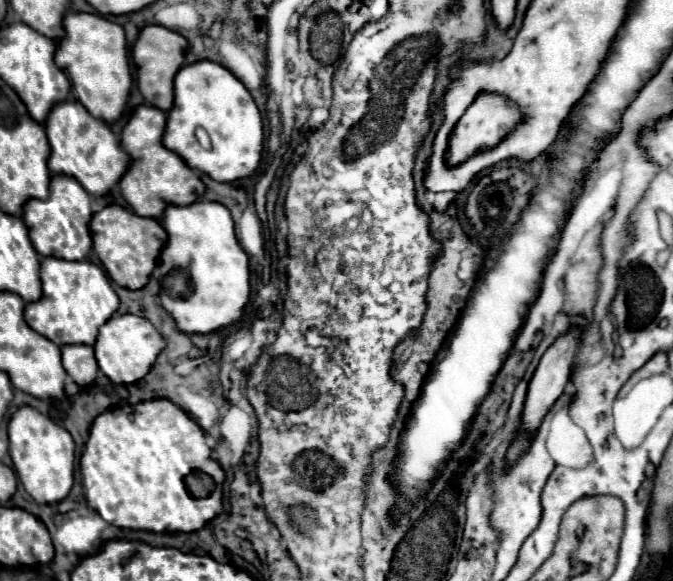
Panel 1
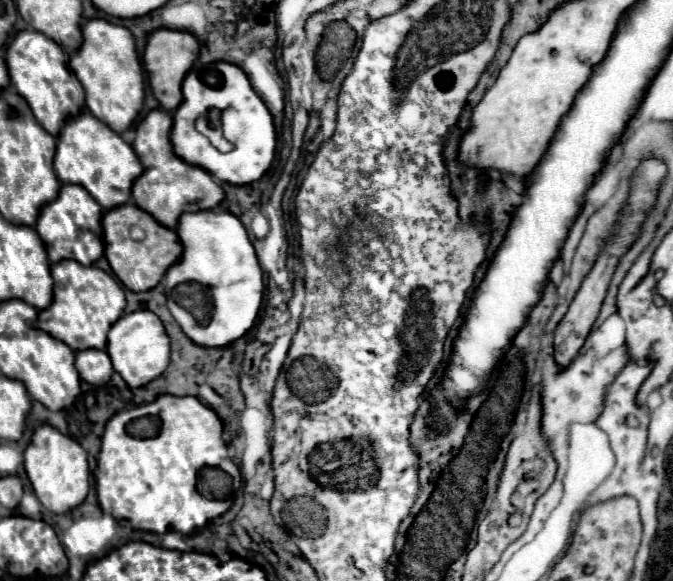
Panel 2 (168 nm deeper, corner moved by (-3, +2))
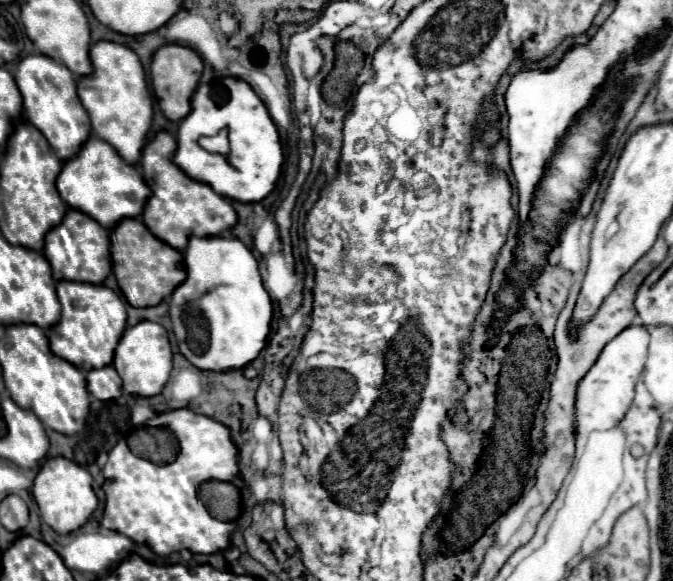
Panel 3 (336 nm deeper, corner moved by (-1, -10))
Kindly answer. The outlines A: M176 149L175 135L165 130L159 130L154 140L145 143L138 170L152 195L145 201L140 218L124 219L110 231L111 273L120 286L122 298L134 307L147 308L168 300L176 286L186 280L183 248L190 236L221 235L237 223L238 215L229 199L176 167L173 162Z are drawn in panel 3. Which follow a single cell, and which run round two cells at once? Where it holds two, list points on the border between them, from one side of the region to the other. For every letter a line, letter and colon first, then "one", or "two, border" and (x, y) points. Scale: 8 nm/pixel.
A: two, border (140, 218), (157, 238), (182, 251)

